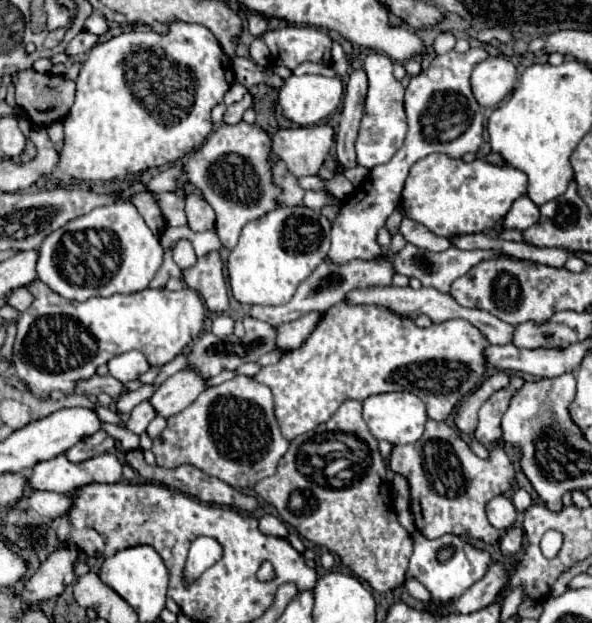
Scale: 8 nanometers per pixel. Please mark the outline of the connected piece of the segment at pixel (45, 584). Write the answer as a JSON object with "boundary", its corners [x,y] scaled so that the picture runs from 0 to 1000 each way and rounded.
{"boundary":[[[111,876],[81,892],[81,899],[64,912],[64,918],[47,931],[34,960],[57,973],[91,957],[101,957],[115,937],[125,934],[125,909],[132,902],[132,880]]]}

